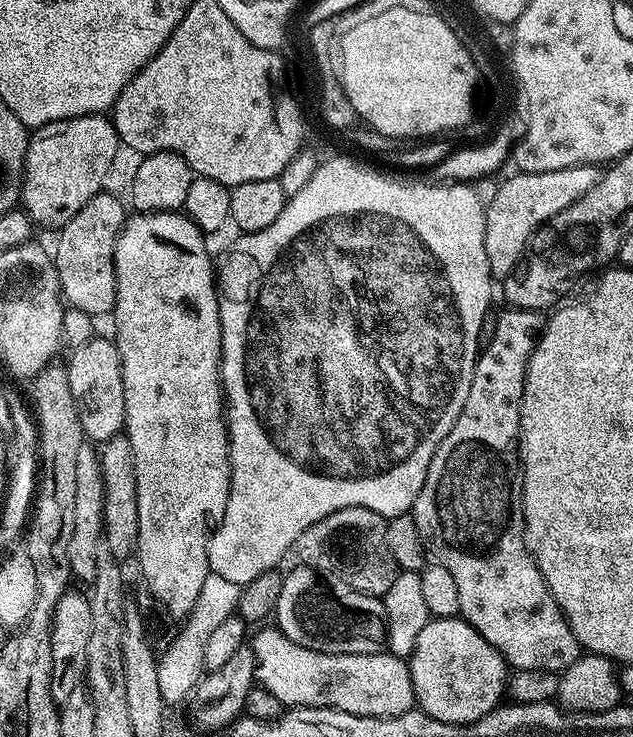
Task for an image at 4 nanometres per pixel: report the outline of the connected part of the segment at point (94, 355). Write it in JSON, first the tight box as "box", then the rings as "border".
{"box":[66,338,126,442],"border":[[[97,338],[86,342],[86,346],[71,349],[69,356],[72,357],[66,361],[66,367],[70,378],[70,394],[74,394],[74,406],[78,406],[78,422],[82,422],[85,437],[92,442],[103,442],[121,435],[125,431],[126,394],[122,378],[122,362],[115,343],[111,339]]]}

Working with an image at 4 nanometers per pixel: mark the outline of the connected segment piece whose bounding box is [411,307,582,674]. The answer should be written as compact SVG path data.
M509 307L507 311L497 318L496 325L492 328L492 337L489 340L487 337L486 343L479 349L476 365L474 366L474 374L470 378L470 394L466 394L466 402L462 406L462 414L458 414L450 434L446 434L446 438L442 438L442 442L428 467L426 482L422 486L420 496L412 506L411 515L416 518L416 525L421 536L424 537L427 551L431 555L432 552L436 555L433 556L435 563L446 566L446 570L450 570L450 574L454 577L454 582L458 586L458 602L460 603L460 616L462 619L470 626L474 626L474 630L478 630L478 634L482 634L482 638L486 638L486 642L490 642L490 646L494 646L494 650L503 658L505 664L513 669L522 671L542 670L559 674L565 672L582 655L582 649L578 638L574 638L574 630L570 630L568 620L564 616L563 610L558 606L554 594L550 594L550 590L544 581L544 575L538 570L536 561L533 560L532 553L528 550L528 545L524 543L524 474L518 447L520 439L520 407L522 406L522 394L526 386L526 370L536 349L536 342L544 330L546 316L543 311L530 308Z

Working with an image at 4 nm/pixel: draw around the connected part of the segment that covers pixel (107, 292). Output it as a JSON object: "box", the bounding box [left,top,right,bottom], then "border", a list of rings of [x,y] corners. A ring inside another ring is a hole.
{"box":[54,190,126,318],"border":[[[101,190],[97,196],[90,198],[70,222],[59,229],[54,247],[54,259],[60,291],[63,299],[71,307],[86,310],[94,318],[107,317],[116,305],[116,271],[113,266],[116,239],[124,229],[126,211],[124,204],[109,190]]]}

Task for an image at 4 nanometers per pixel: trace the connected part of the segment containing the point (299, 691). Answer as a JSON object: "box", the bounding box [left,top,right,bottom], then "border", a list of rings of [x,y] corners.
{"box":[250,626,416,716],"border":[[[275,626],[263,628],[261,627],[261,632],[256,637],[253,635],[250,640],[250,651],[255,661],[254,680],[259,687],[274,694],[274,698],[278,698],[278,702],[285,706],[337,708],[355,716],[401,716],[413,711],[416,695],[405,657],[393,656],[387,650],[374,654],[326,654],[310,650],[306,646],[298,646],[298,642],[290,642],[290,638],[286,638],[286,634],[282,634]]]}

